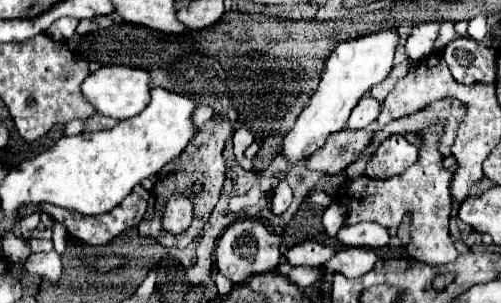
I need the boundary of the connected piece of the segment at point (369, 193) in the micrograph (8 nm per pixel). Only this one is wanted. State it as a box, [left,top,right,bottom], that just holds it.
[335,122,457,266]

